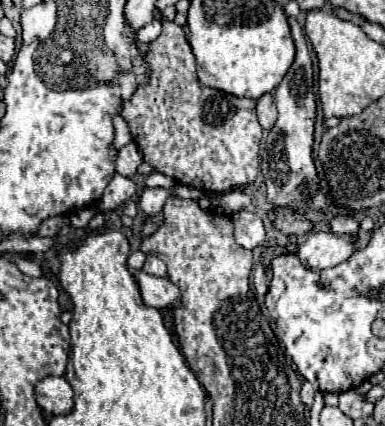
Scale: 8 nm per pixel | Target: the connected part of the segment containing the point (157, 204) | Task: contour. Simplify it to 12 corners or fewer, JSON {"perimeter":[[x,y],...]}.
{"perimeter":[[144,187],[140,209],[146,215],[162,211],[172,189]]}

